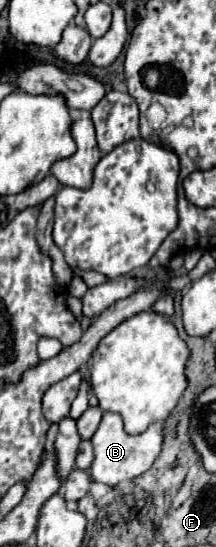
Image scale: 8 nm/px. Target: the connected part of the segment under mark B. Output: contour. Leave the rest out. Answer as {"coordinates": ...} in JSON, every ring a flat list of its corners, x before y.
{"coordinates":[[105,412,97,432,91,438,91,444,95,450,95,460,91,466,93,480,107,484,111,488,115,488,121,482,131,482,133,478,137,478,139,474,143,474,145,470,149,470,153,466,155,458,161,452,161,440,163,440,163,424,151,424,151,428,147,428,147,432,143,432,139,436,131,436,123,430,123,420,119,414]]}

